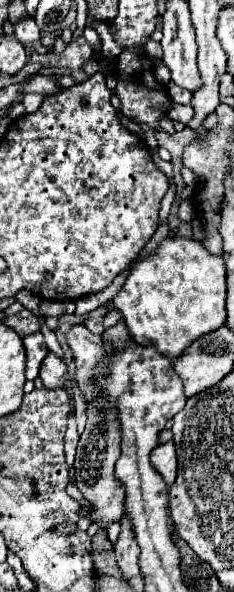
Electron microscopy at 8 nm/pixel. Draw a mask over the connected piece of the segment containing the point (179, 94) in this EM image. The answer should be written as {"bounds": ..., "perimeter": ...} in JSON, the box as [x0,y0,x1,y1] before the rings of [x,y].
{"bounds":[167,82,193,104],"perimeter":[[[169,82],[169,84],[167,84],[167,90],[169,90],[171,100],[173,100],[173,102],[179,102],[179,104],[189,104],[191,98],[193,98],[193,94],[191,94],[189,90],[177,86],[175,82]]]}

